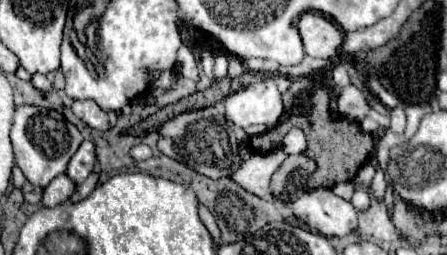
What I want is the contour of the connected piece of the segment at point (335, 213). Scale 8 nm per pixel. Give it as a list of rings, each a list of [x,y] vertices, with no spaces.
[[[331,189],[307,191],[300,198],[282,202],[311,229],[325,237],[345,237],[357,229],[357,211]]]

